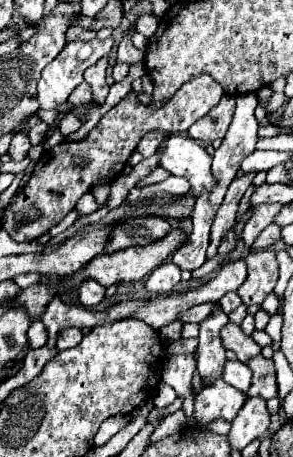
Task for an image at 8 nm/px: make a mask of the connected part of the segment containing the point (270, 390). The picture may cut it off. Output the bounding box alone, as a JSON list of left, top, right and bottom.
[247,355,277,399]

